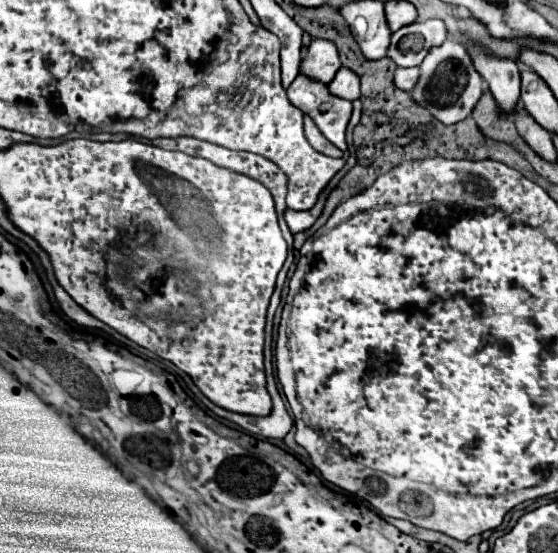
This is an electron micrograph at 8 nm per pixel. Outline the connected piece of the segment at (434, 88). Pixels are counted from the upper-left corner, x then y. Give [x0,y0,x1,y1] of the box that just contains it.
[412,40,482,124]

